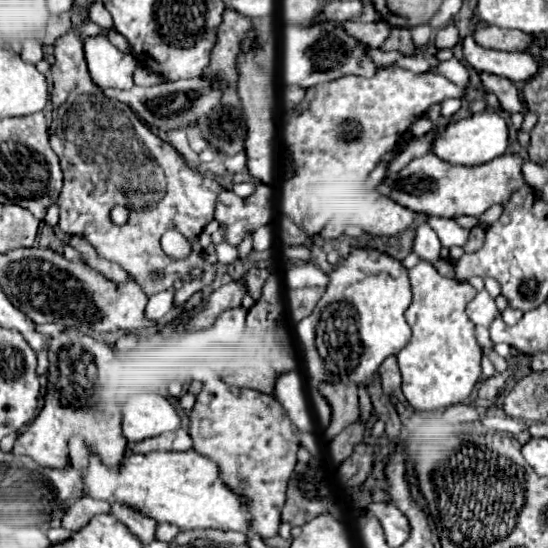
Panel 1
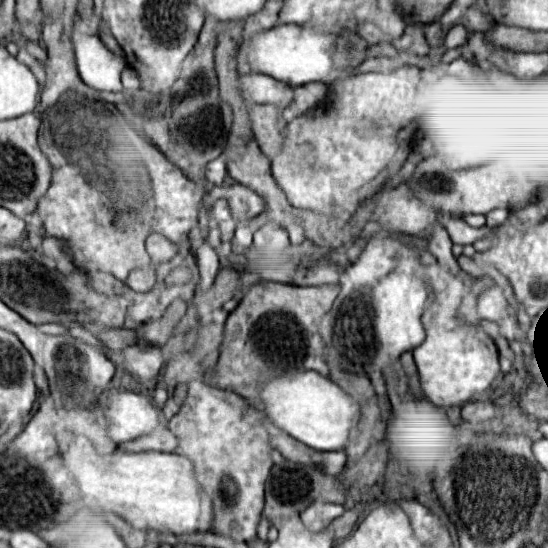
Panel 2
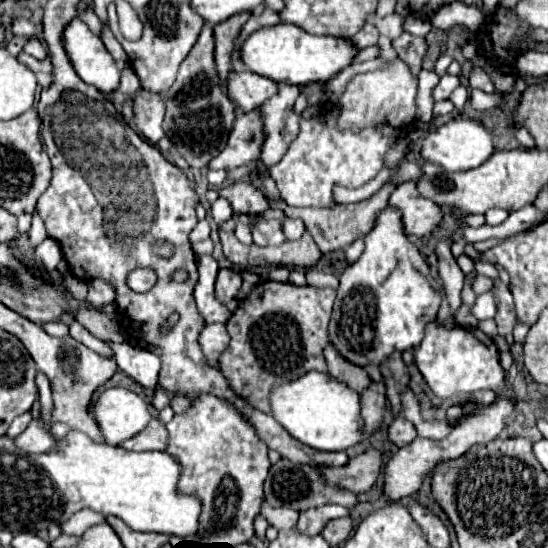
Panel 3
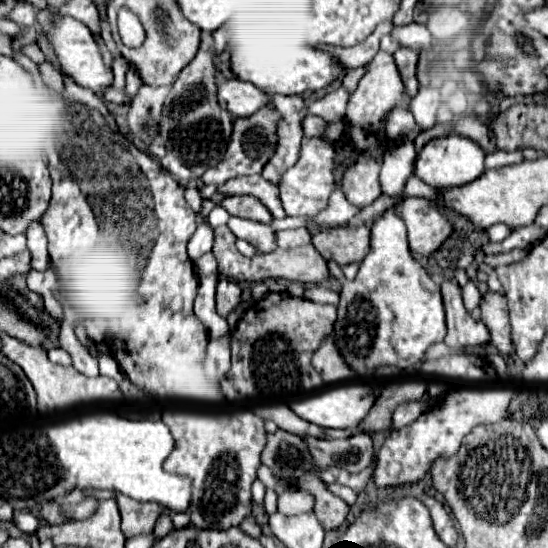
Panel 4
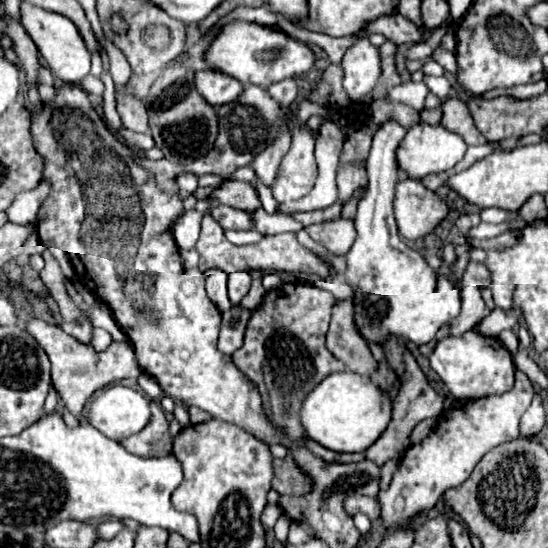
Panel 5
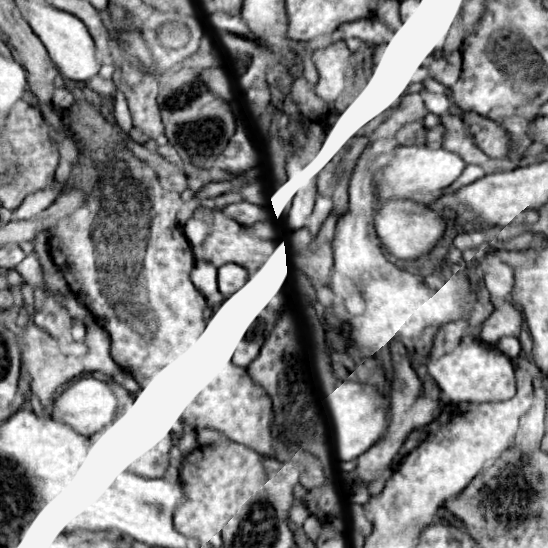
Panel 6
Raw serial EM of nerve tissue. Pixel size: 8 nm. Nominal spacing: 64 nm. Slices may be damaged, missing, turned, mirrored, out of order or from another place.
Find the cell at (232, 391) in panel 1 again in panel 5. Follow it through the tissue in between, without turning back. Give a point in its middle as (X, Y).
(227, 470)

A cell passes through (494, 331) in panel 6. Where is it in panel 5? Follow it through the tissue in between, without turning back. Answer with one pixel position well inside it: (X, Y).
(496, 321)

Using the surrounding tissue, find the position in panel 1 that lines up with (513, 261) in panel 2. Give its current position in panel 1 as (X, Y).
(503, 262)

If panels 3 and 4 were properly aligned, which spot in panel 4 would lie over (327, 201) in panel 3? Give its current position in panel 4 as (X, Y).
(327, 215)

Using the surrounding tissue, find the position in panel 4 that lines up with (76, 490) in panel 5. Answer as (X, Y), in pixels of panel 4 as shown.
(64, 461)

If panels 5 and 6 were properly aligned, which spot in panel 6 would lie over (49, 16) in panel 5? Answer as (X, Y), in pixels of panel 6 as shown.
(57, 16)

